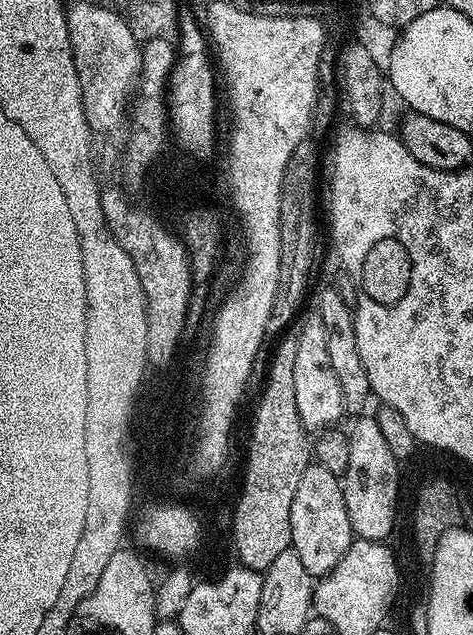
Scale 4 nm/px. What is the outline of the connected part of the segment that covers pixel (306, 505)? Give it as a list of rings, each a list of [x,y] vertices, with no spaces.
[[[311,464],[303,472],[303,480],[299,480],[295,500],[291,500],[291,548],[314,579],[330,574],[355,540],[341,484],[342,479],[327,468]]]

